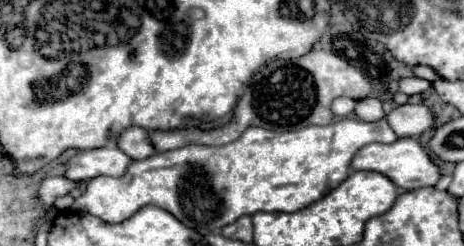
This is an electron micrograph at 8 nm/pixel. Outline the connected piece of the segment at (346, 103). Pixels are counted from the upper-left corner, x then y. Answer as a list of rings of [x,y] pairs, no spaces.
[[[339,97],[331,103],[331,111],[337,115],[337,117],[347,117],[351,115],[355,109],[355,101],[353,99],[347,99],[347,97]]]

